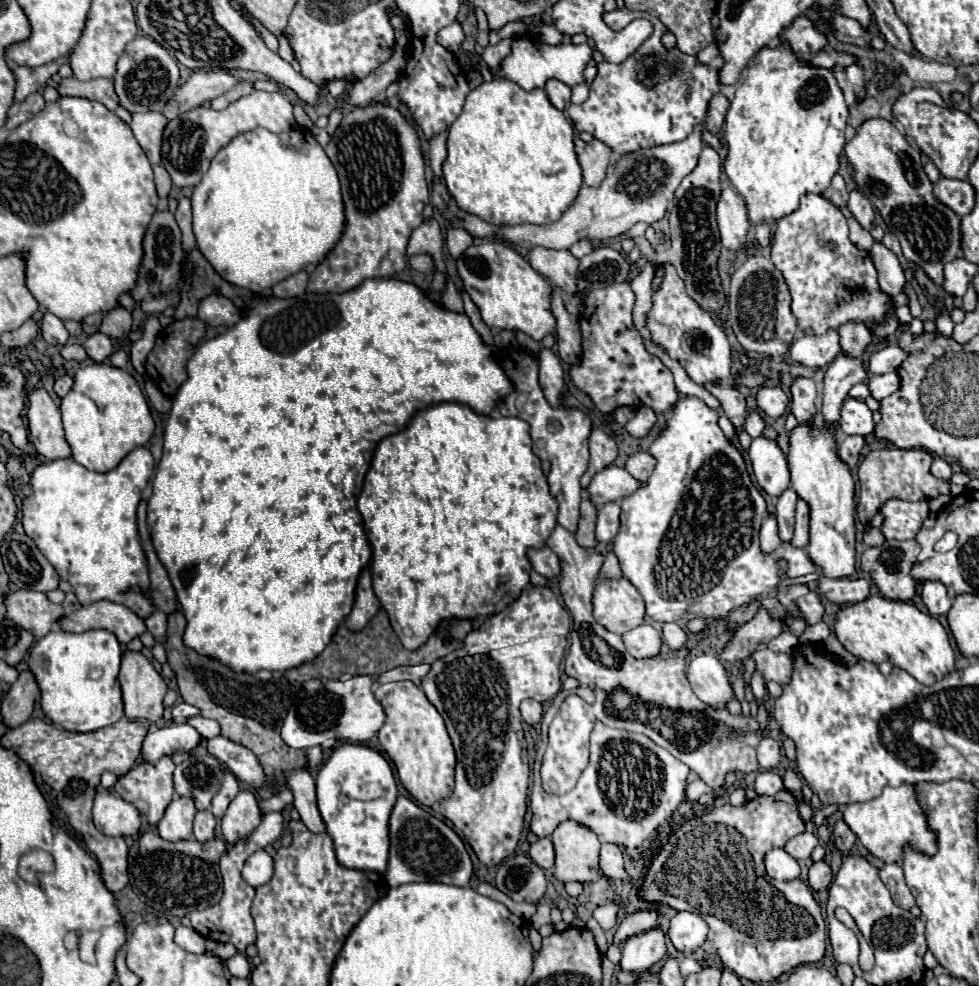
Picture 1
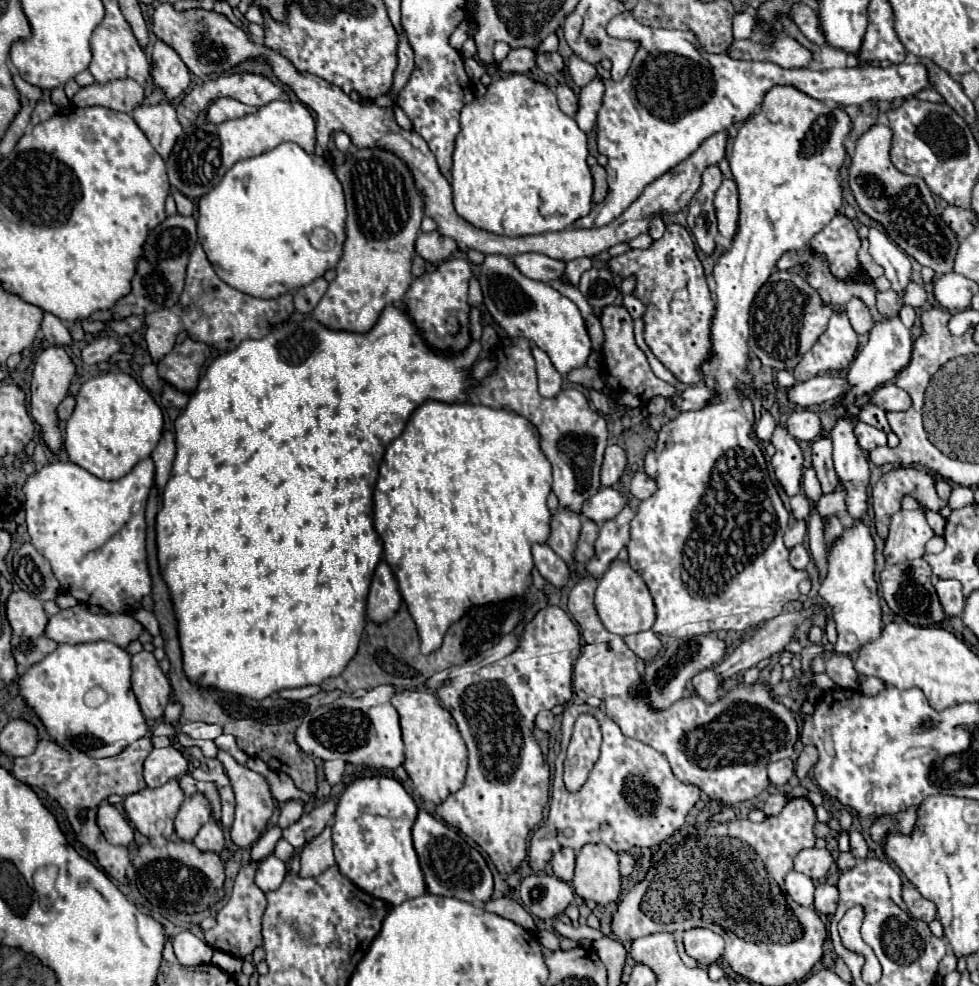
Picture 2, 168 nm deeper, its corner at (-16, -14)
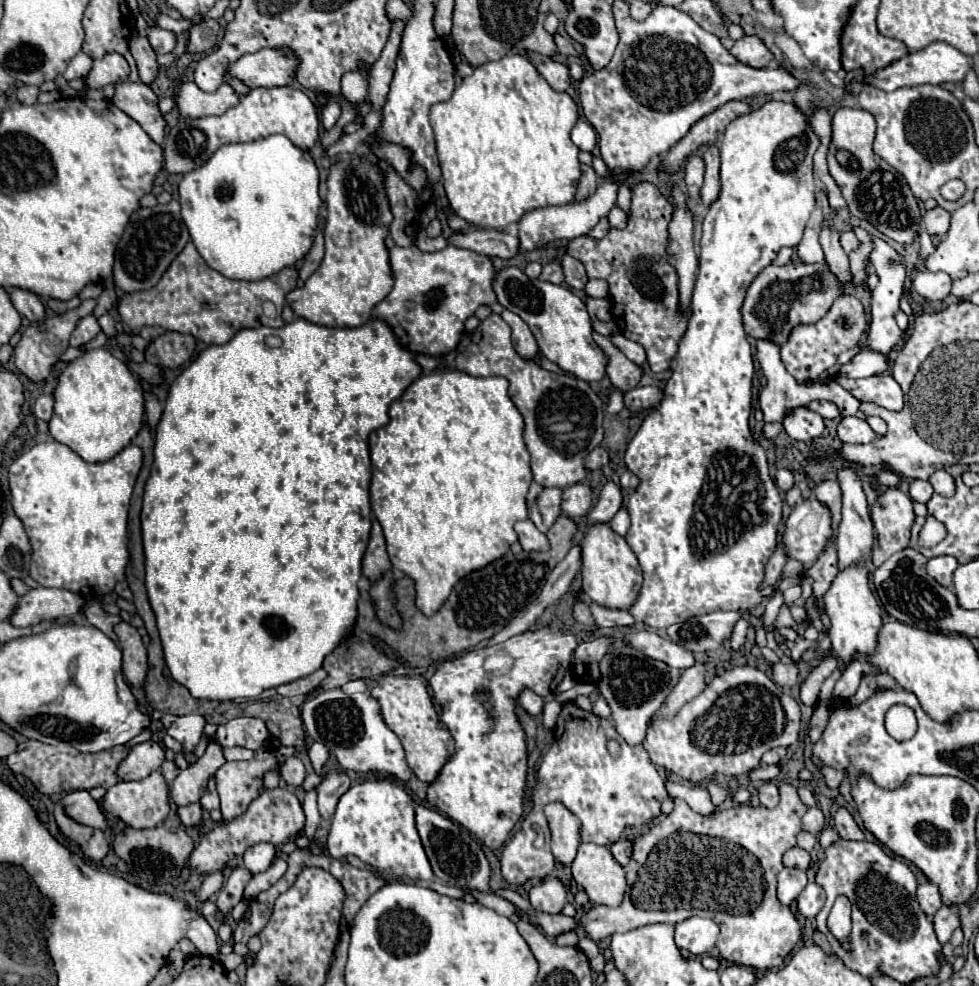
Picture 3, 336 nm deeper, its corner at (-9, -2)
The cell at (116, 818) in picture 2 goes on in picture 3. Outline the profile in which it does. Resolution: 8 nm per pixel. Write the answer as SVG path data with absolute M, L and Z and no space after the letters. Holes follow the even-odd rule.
M71 791L65 797L61 797L59 803L65 807L65 813L77 823L97 829L107 827L107 819L99 809L99 803L87 791Z

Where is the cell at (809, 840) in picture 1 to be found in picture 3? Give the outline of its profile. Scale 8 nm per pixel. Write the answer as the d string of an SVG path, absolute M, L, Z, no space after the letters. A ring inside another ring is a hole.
M791 847L785 855L783 855L783 865L785 867L795 867L795 869L801 869L805 871L811 863L811 857L807 851L799 849L799 847Z

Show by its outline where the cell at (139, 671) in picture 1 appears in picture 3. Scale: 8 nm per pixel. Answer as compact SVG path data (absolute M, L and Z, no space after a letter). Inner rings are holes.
M121 621L113 627L123 651L123 675L133 687L143 687L147 675L147 651L135 627Z

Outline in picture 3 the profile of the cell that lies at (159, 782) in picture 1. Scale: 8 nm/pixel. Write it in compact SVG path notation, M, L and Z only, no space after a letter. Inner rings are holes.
M161 771L149 773L141 781L119 781L107 789L103 797L103 809L115 817L119 817L125 825L135 829L147 829L163 823L169 813L169 787L163 779Z

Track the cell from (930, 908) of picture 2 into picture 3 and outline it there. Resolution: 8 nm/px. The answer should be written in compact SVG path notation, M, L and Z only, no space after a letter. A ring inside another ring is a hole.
M933 883L919 885L919 889L917 889L917 899L919 899L919 905L921 905L921 909L925 911L927 917L933 917L933 915L937 913L937 909L943 905L939 887L933 885Z

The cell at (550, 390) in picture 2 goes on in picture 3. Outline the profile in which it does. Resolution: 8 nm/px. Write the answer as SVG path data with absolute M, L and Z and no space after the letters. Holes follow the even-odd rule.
M505 309L505 311L501 313L501 317L503 317L503 319L509 323L509 327L511 327L511 339L513 339L515 351L517 351L523 359L533 359L533 357L539 353L539 349L537 349L535 337L533 337L533 333L529 331L527 323L525 323L519 315L515 315L513 311L509 311L509 309Z

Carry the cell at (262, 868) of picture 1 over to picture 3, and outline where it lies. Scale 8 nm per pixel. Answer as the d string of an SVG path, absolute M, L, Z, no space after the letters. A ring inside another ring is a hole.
M257 843L253 847L249 847L243 855L243 865L251 871L251 873L261 873L261 871L267 871L269 865L273 863L275 859L275 845L271 843Z

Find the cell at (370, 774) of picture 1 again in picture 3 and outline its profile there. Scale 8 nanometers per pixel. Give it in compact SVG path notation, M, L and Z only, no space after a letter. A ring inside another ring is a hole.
M365 781L355 787L351 787L337 805L337 811L331 821L331 831L327 839L327 849L333 859L343 859L347 855L359 857L363 863L375 867L385 881L397 879L397 877L409 877L409 879L421 879L421 881L433 881L433 871L429 865L429 859L425 855L425 849L421 845L417 827L415 827L415 803L405 793L403 787L391 783L391 781Z

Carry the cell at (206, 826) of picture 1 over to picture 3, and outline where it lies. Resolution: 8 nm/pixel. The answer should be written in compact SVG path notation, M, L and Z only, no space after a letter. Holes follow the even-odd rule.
M189 803L189 807L177 807L177 815L185 827L195 827L201 823L203 809L199 803Z

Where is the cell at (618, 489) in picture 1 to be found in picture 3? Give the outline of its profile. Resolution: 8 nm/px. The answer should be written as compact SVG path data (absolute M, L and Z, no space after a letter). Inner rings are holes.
M571 485L563 491L563 501L561 501L561 515L569 519L579 519L587 515L591 509L591 487L587 485Z

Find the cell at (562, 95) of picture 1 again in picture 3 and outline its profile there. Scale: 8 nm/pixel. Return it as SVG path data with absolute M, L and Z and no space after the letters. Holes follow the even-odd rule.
M549 61L549 63L541 63L537 69L555 91L567 91L569 89L571 77L569 77L569 67L565 63Z

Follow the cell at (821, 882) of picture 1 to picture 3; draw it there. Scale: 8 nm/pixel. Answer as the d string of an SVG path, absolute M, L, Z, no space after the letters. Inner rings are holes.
M809 883L797 897L797 913L805 919L813 919L825 903L825 891L817 883Z

